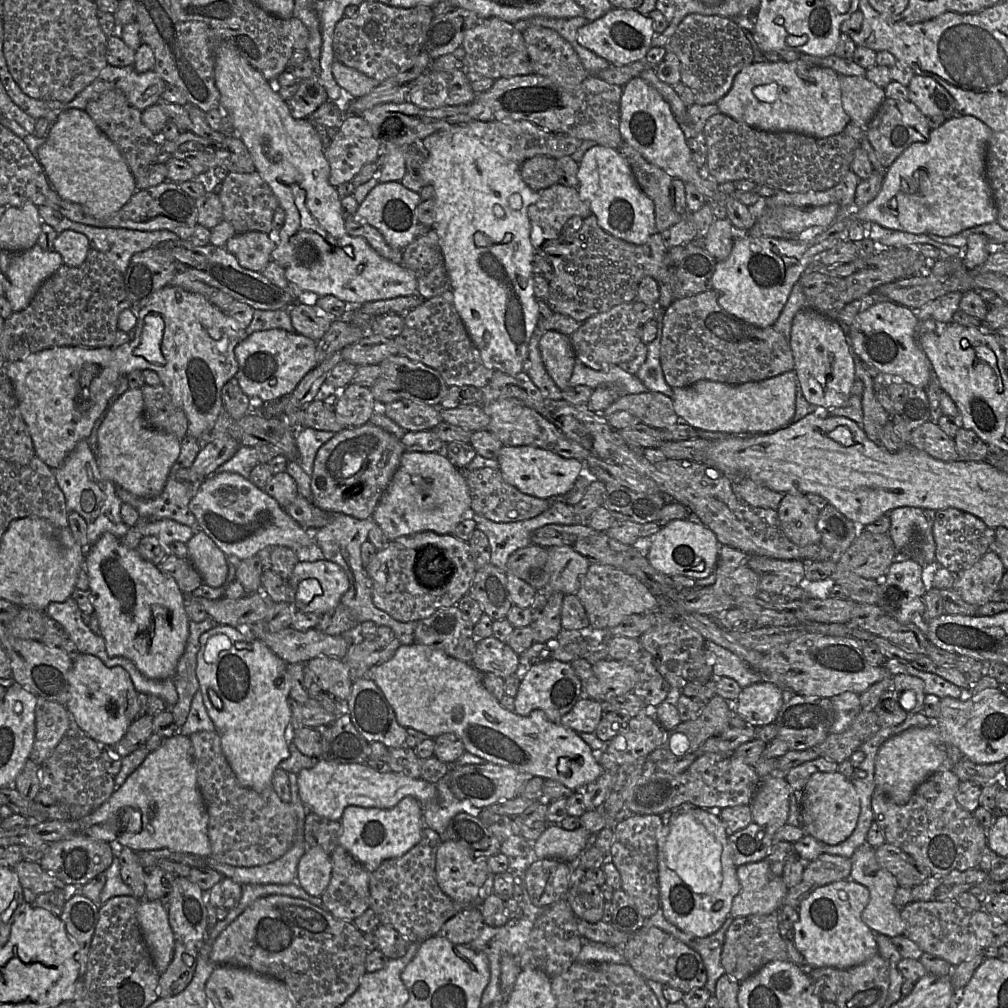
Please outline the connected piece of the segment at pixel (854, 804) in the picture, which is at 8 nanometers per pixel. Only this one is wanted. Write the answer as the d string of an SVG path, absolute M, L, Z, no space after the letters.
M840 772L814 773L801 791L800 811L806 835L828 845L838 845L854 832L860 815L860 799L855 787Z

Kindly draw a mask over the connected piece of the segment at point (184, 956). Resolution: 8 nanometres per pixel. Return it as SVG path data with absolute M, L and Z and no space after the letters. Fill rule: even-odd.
M175 941L172 960L166 971L159 975L158 996L167 998L181 993L193 978L195 962L195 958L186 953L186 945Z

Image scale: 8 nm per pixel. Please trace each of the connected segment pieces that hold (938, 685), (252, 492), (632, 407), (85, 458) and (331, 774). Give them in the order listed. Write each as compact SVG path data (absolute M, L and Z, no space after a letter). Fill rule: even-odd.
M887 662L887 666L891 674L900 672L921 679L924 682L926 694L935 694L941 699L951 697L964 700L967 697L968 690L962 690L960 687L934 673L921 671L920 669L902 663Z
M230 472L205 478L192 497L189 508L199 529L227 556L243 561L261 550L284 546L294 550L301 561L323 560L313 533L300 526L279 503L248 479Z
M660 392L621 394L605 412L609 416L616 411L628 411L639 421L658 429L667 429L680 422L672 397Z
M87 439L78 442L64 463L52 469L59 488L63 491L68 512L74 511L81 515L87 523L87 537L93 544L104 533L111 533L123 539L125 525L121 517L123 501L117 495L114 483L108 481L100 472L95 456L91 452Z
M319 759L308 769L297 773L298 792L309 811L329 820L339 820L348 806L389 809L406 796L416 798L423 805L436 800L437 790L433 783L420 778L411 778L394 771L379 772L360 763L336 763Z

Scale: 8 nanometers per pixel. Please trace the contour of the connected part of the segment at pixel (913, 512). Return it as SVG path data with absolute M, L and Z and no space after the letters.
M899 507L891 510L888 535L896 549L922 565L934 565L936 545L933 524L936 511L919 507Z

